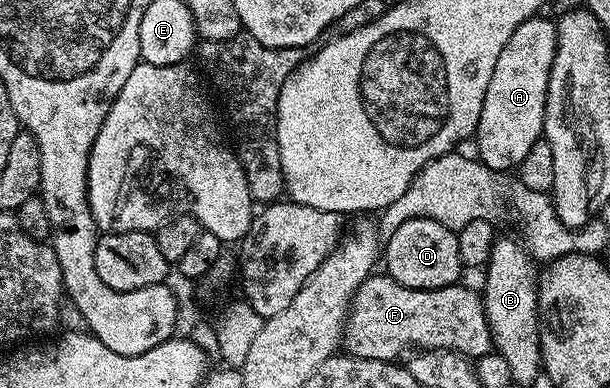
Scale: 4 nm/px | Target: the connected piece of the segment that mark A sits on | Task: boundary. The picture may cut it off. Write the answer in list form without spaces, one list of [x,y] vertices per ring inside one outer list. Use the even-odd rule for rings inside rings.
[[[543,16],[525,19],[525,23],[509,35],[509,43],[501,47],[497,67],[493,67],[493,75],[489,75],[489,87],[485,87],[485,103],[481,103],[481,119],[475,128],[473,144],[479,148],[478,160],[496,171],[518,170],[521,159],[529,155],[529,147],[543,135],[545,99],[553,55],[557,51],[556,22]]]

